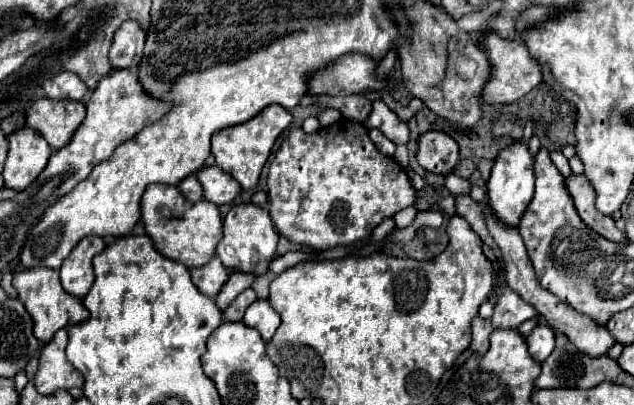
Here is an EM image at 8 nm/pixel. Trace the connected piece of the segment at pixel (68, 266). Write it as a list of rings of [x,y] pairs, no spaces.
[[[100,236],[82,238],[76,248],[68,254],[68,258],[60,266],[60,282],[64,290],[76,298],[84,298],[94,282],[92,258],[106,248]]]

